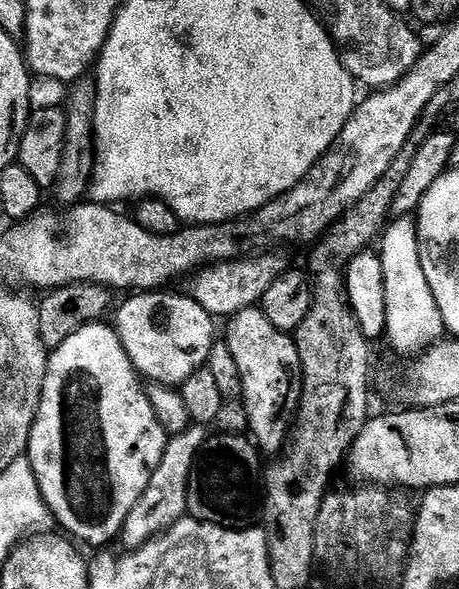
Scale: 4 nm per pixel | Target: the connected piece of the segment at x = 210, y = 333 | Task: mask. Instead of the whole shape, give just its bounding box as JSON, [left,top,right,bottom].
[112,294,215,384]

